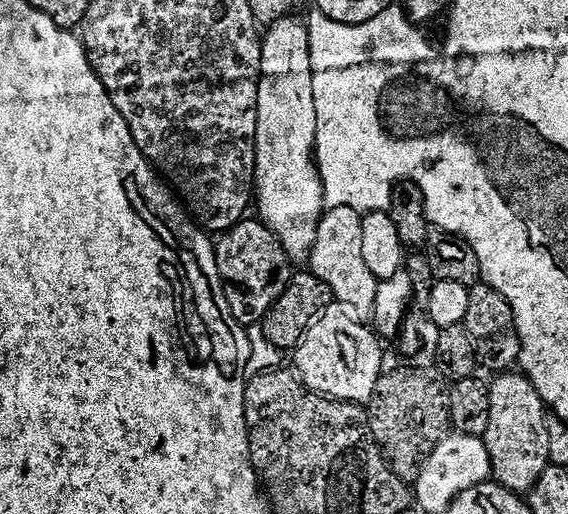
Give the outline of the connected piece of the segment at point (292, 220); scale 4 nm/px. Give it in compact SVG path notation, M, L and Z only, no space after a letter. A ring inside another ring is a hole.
M287 22L284 26L275 26L271 31L266 31L263 38L263 76L259 79L259 119L257 120L257 136L255 137L255 193L257 199L258 217L267 229L274 232L279 243L283 245L283 251L287 253L288 259L292 263L306 263L311 256L311 250L315 247L317 232L320 221L325 213L325 195L323 193L323 183L319 180L319 172L315 160L315 138L321 132L321 119L313 98L313 76L311 75L311 44L313 35L306 30L299 22Z

